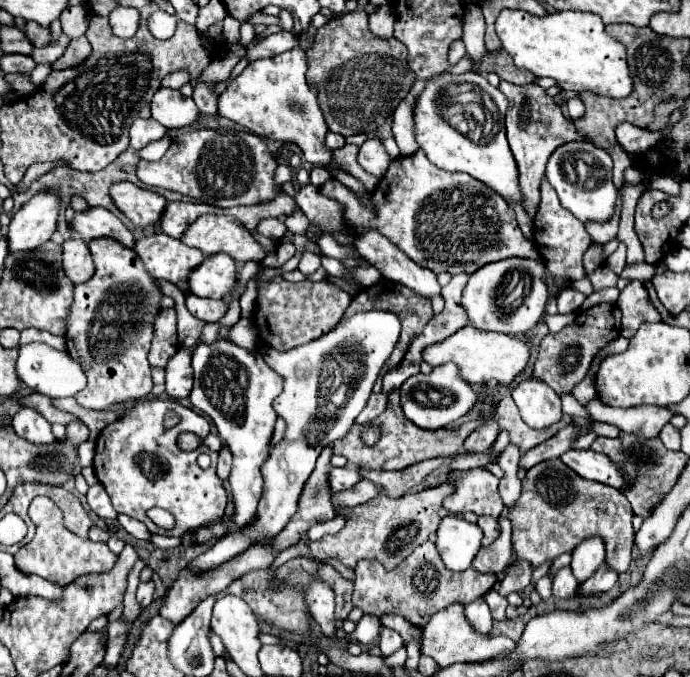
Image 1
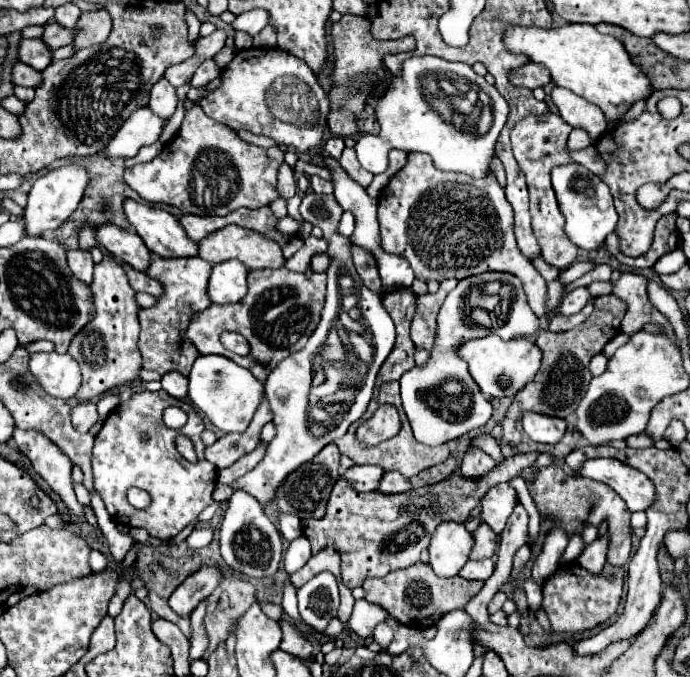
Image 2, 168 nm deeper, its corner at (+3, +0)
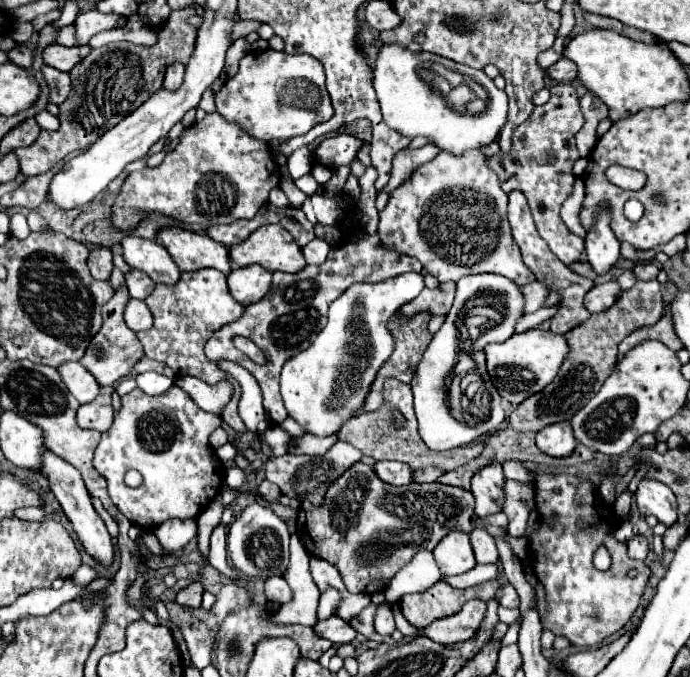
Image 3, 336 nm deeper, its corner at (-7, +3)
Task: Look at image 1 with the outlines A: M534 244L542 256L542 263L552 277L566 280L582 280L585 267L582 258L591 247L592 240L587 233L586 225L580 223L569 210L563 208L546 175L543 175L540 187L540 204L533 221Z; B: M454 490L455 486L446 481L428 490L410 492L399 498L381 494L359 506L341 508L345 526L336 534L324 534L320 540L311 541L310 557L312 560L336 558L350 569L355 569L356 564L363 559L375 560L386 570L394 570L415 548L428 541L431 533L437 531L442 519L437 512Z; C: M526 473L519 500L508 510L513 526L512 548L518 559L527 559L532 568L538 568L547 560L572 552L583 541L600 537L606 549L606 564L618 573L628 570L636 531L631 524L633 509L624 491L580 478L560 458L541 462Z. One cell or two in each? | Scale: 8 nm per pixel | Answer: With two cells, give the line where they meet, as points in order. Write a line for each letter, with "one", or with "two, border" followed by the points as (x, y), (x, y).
A: one
B: one
C: one

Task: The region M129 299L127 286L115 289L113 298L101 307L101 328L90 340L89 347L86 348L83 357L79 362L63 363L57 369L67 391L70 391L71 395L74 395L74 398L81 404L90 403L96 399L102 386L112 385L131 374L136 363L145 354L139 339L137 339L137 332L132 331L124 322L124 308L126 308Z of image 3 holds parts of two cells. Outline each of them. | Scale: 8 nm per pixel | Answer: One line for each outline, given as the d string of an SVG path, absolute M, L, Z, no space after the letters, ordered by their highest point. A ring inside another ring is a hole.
M127 286L115 289L115 293L110 301L101 307L101 328L94 338L90 340L89 347L79 362L88 369L100 386L112 385L116 381L122 380L133 372L133 368L142 359L144 350L137 332L132 331L124 322L124 308L129 302L130 295Z
M80 362L63 363L57 370L62 382L66 385L67 391L70 391L71 395L74 395L79 403L90 403L90 401L98 397L102 386Z

